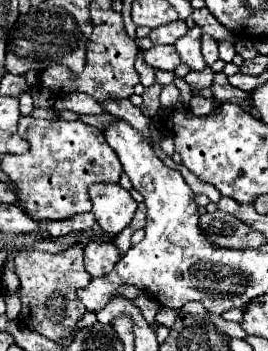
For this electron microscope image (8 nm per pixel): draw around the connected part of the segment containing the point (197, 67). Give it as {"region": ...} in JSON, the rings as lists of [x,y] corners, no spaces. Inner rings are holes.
{"region":[[[195,25],[193,29],[187,31],[187,35],[183,35],[181,39],[175,41],[175,47],[181,55],[181,61],[187,63],[193,71],[203,71],[207,65],[203,61],[203,55],[201,55],[201,27]]]}

